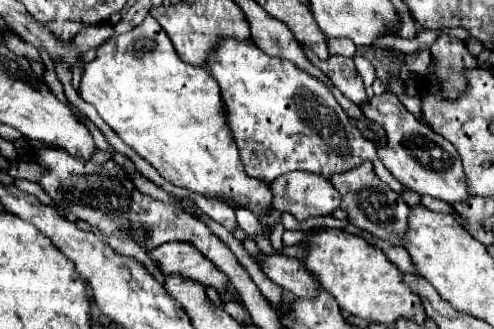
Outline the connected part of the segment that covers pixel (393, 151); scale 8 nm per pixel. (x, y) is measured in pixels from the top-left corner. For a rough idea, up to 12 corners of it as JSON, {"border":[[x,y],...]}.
{"border":[[394,94],[362,112],[400,184],[448,204],[472,198],[456,148]]}

